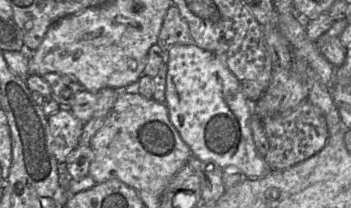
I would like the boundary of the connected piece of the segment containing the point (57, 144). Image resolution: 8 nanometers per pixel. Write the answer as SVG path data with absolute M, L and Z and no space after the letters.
M61 107L47 117L47 144L58 163L65 163L68 155L79 145L83 124L67 107Z

